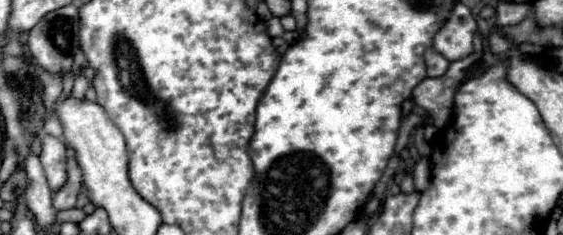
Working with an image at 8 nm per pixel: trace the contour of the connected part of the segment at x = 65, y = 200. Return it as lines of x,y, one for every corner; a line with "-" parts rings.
69,147
67,149
67,171
69,171
69,179
67,183
55,193
53,197
53,207
55,211
63,211
63,209
73,209
75,201
77,201
77,193
83,187
83,179
81,179
81,169
75,161
75,151

